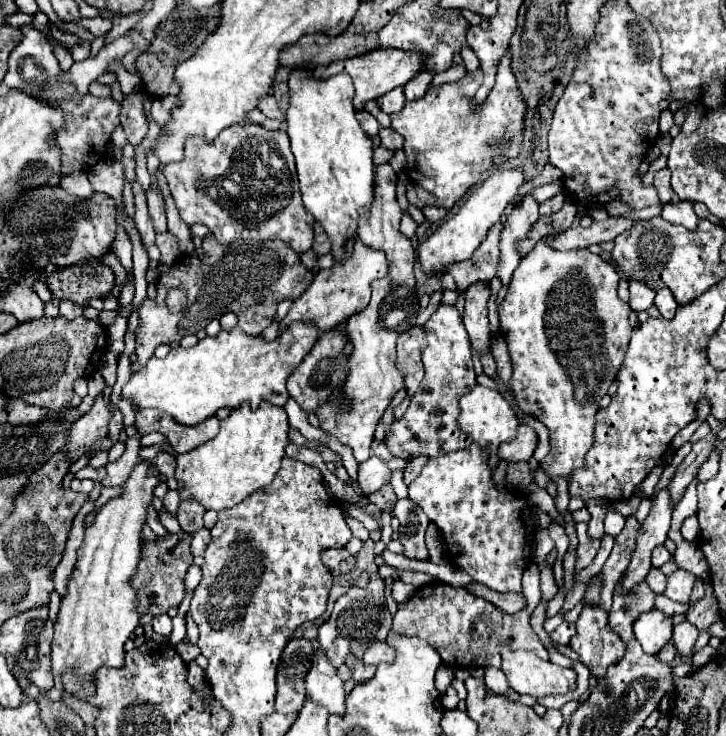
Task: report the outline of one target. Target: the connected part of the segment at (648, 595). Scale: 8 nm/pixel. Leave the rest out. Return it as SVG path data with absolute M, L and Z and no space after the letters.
M618 582L616 590L614 590L614 604L610 610L610 628L614 632L620 634L620 638L624 642L630 642L634 638L632 634L632 624L634 620L642 614L654 608L654 598L656 594L650 592L650 588L646 588L646 584L638 584L634 586L634 592L630 594L622 594L622 584Z

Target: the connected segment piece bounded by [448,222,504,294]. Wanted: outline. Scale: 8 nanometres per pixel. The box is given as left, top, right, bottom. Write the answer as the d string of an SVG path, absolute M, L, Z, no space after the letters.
M494 224L494 228L490 228L486 240L480 244L480 248L474 252L474 256L462 264L452 264L452 268L448 270L448 274L454 276L458 290L464 294L468 290L470 284L484 280L490 282L496 276L496 266L500 262L500 232L502 232L504 224Z

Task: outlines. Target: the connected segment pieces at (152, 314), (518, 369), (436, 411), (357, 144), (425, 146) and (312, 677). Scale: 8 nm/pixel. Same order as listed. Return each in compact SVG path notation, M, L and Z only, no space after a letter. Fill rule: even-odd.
M208 232L200 248L194 248L188 256L180 256L172 270L158 278L156 298L146 298L140 304L136 362L132 364L132 372L138 372L154 356L156 346L180 342L186 334L204 330L210 320L220 318L226 312L238 316L238 326L246 334L260 336L274 322L276 306L286 298L300 298L312 278L312 270L300 264L300 254L280 238L248 244L220 244L212 232ZM258 292L264 294L260 304L254 302L254 294Z
M540 240L532 252L520 260L512 274L508 294L498 308L500 332L506 340L512 364L510 386L516 402L524 414L528 412L550 430L552 450L540 462L550 478L570 478L574 468L582 468L584 456L594 444L596 412L600 410L598 402L616 380L616 374L624 362L632 326L628 324L630 306L616 294L618 282L620 276L616 268L604 262L598 254L592 254L590 250L558 252L552 250L546 240Z
M440 304L440 308L426 322L426 340L428 344L422 352L422 362L426 370L424 380L420 382L418 392L412 396L406 414L400 420L392 420L392 424L386 428L384 444L394 458L436 458L440 454L464 450L472 444L472 438L458 428L458 400L476 386L476 374L472 366L468 332L456 306Z
M292 70L288 88L290 106L286 110L286 132L296 158L302 200L306 210L314 214L330 236L334 260L342 262L342 244L348 236L356 234L358 228L358 208L372 202L372 140L364 134L354 116L354 88L350 76L338 74L318 80L302 70Z
M506 52L500 60L496 84L482 104L472 102L482 84L482 74L476 70L466 72L458 82L430 86L422 98L406 102L398 114L390 116L392 128L404 136L408 178L434 194L438 206L452 210L486 172L504 166L522 152L526 100L518 90L510 58Z
M314 648L312 668L306 676L306 690L308 698L326 706L330 714L344 714L344 680L336 674L336 668L330 664L322 648Z

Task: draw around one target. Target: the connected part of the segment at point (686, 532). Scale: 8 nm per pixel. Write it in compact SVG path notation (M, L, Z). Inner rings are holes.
M688 516L684 522L682 522L682 536L688 540L688 542L694 542L698 538L698 520L696 516Z

